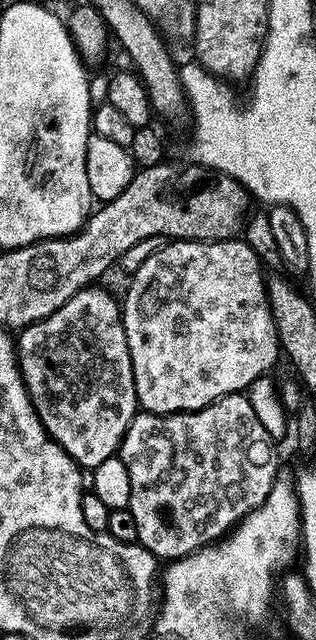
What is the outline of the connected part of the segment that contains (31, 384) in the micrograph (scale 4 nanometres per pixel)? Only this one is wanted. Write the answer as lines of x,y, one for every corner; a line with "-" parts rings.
85,288
50,318
23,329
17,339
20,372
39,420
52,440
58,442
81,469
90,472
119,453
133,418
140,412
123,311
118,300
99,288

